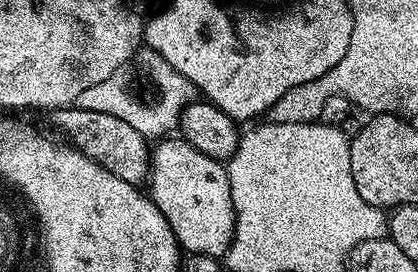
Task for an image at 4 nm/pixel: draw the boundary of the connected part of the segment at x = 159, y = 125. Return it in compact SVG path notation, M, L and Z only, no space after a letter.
M154 57L150 63L150 75L154 78L154 83L158 86L158 96L154 103L141 103L132 92L126 88L126 83L122 77L115 77L108 81L100 81L100 85L92 85L89 89L84 89L80 97L76 97L73 106L80 109L93 109L95 113L112 113L112 117L120 117L120 121L128 121L136 133L143 135L147 141L161 141L173 136L179 130L182 122L182 114L188 104L195 102L196 88L184 73L172 69L168 61L160 57Z

